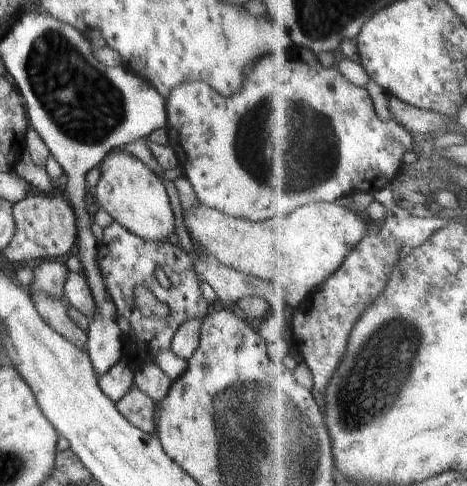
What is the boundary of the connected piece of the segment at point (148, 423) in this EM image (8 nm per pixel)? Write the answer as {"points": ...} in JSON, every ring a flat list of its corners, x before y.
{"points":[[133,385,127,395,119,402,115,403,119,413,129,419,132,425,147,434,156,434,156,425,154,423,155,403,149,395,146,395]]}

